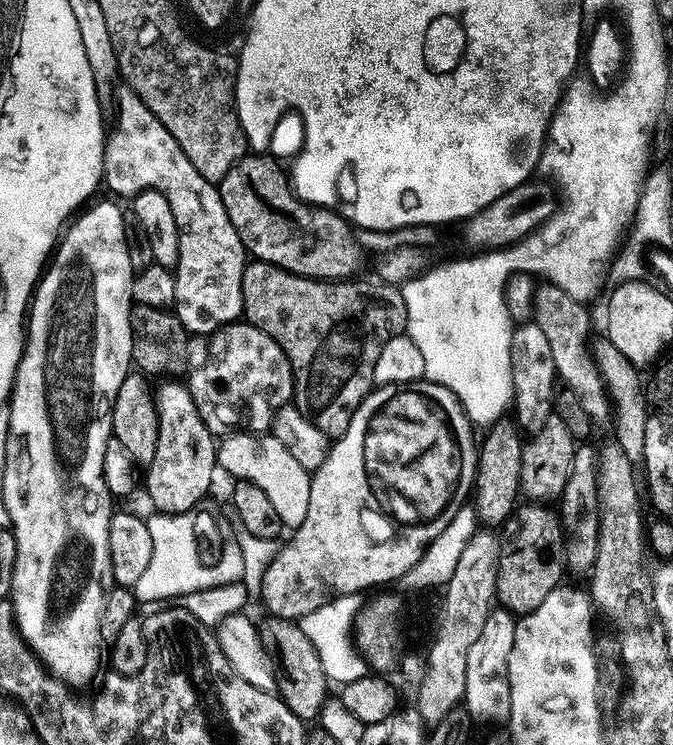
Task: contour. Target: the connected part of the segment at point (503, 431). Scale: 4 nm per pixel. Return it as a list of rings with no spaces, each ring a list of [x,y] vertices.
[[[500,418],[490,428],[484,442],[478,448],[476,465],[476,482],[472,492],[472,504],[476,509],[477,519],[484,525],[501,527],[504,522],[512,515],[516,508],[514,500],[520,496],[521,478],[521,450],[523,441],[518,436],[519,429],[515,421],[511,418]]]

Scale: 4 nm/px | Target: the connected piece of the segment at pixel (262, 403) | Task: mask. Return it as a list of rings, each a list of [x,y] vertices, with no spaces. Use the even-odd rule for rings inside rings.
[[[233,322],[217,328],[210,340],[208,361],[197,368],[195,365],[186,376],[186,387],[198,406],[202,422],[206,422],[213,434],[225,430],[267,433],[272,426],[274,409],[289,403],[294,396],[292,367],[282,346],[278,346],[270,334],[247,322]],[[271,392],[272,404],[268,401]]]

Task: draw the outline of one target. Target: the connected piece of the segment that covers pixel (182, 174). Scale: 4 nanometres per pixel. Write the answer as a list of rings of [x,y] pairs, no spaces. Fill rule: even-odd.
[[[117,115],[114,120],[114,127],[107,137],[104,145],[104,178],[103,183],[108,184],[112,192],[117,192],[120,196],[131,198],[137,196],[139,192],[160,192],[166,202],[170,202],[170,210],[174,214],[174,220],[177,222],[180,231],[180,244],[244,244],[242,238],[238,238],[238,230],[234,230],[234,222],[226,214],[226,206],[222,206],[220,189],[217,185],[210,183],[198,170],[194,170],[194,165],[186,154],[182,154],[182,146],[174,142],[171,136],[169,140],[146,140],[146,132],[136,130],[134,124],[122,124],[122,117]]]

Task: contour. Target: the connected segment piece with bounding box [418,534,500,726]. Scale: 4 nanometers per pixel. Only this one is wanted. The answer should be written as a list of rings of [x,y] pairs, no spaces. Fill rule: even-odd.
[[[475,534],[458,558],[453,577],[443,589],[444,605],[440,608],[440,629],[428,652],[428,673],[420,684],[418,711],[425,725],[435,726],[449,719],[455,704],[459,705],[466,690],[466,654],[474,646],[482,626],[496,600],[496,560],[500,556],[500,541],[494,535]]]

